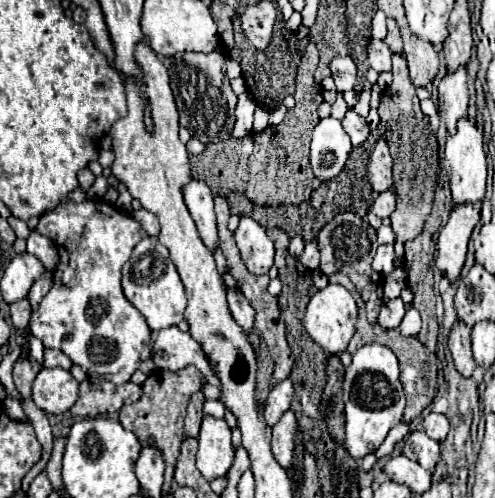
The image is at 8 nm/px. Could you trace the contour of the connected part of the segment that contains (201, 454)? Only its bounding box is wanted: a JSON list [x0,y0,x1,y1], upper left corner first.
[196,416,234,482]

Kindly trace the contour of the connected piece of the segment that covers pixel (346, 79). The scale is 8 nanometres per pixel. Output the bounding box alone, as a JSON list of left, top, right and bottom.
[330,56,356,92]

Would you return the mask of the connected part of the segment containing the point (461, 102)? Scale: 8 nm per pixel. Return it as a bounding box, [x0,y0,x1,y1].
[438,66,468,134]

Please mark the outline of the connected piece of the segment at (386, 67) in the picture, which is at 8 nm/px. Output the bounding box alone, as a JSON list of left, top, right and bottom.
[368,40,392,72]

